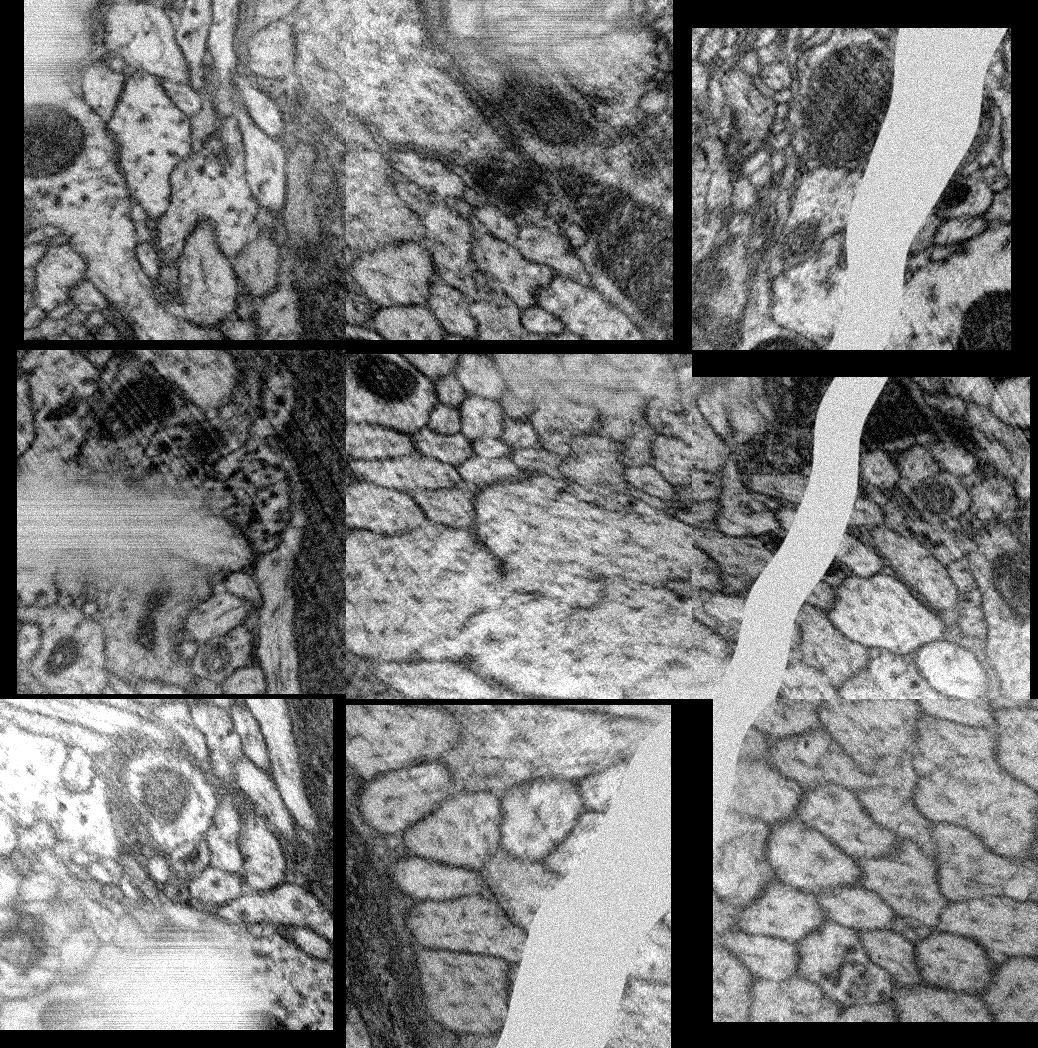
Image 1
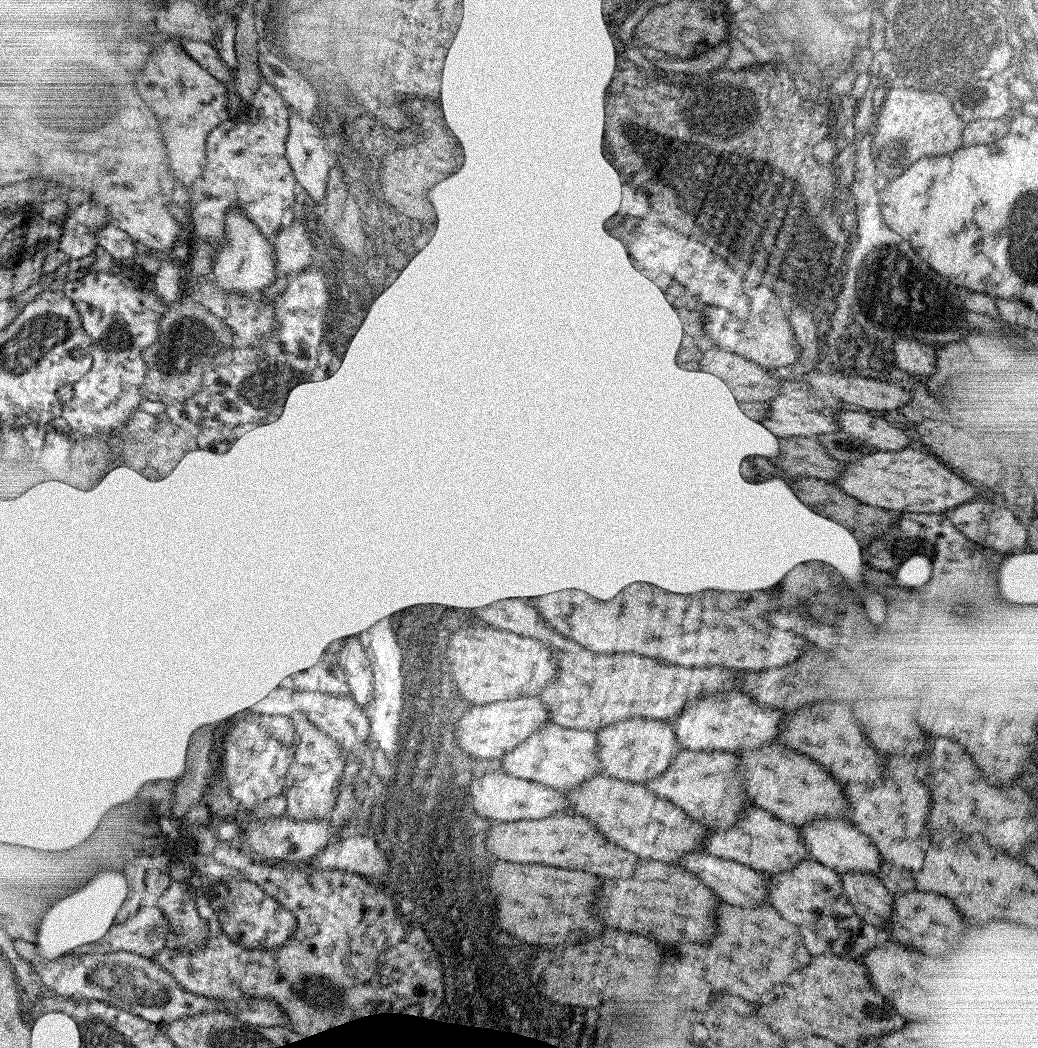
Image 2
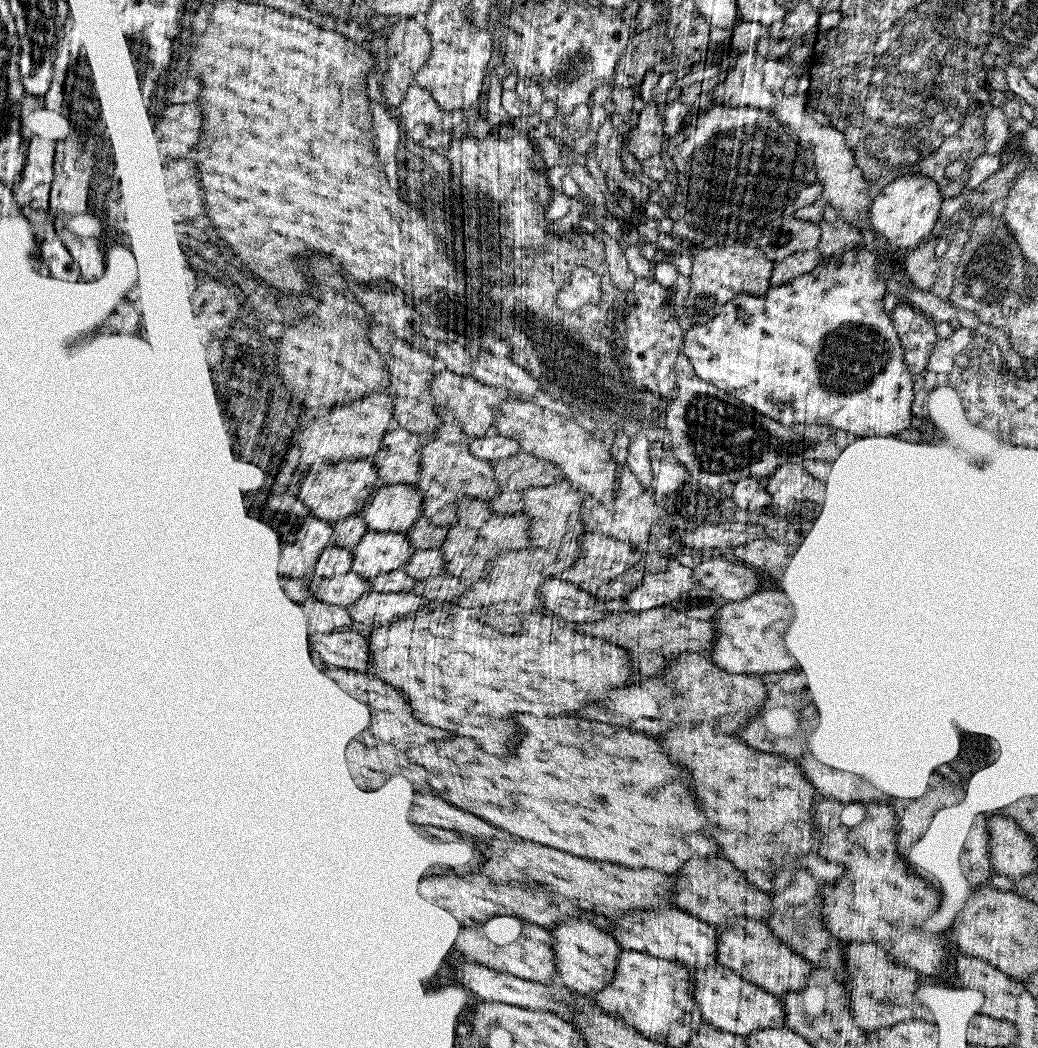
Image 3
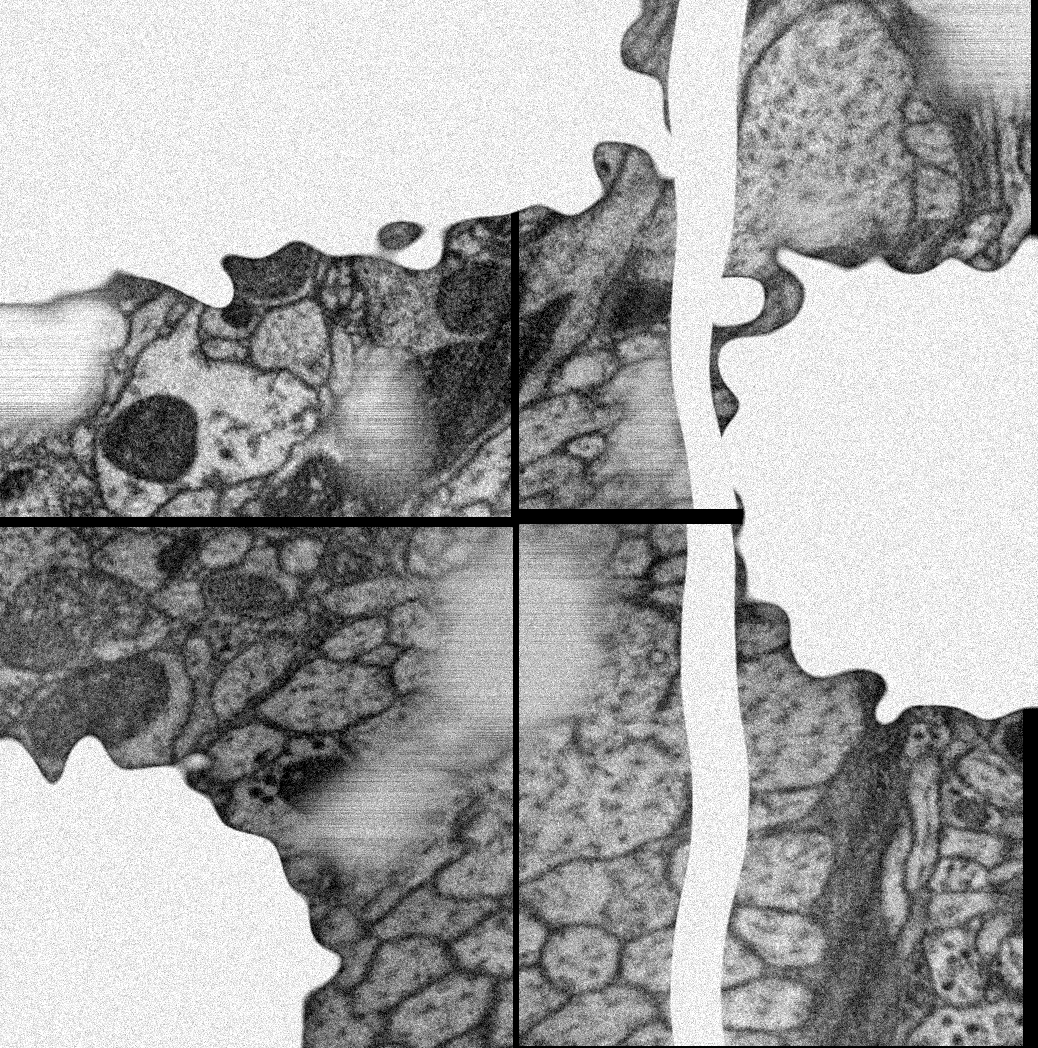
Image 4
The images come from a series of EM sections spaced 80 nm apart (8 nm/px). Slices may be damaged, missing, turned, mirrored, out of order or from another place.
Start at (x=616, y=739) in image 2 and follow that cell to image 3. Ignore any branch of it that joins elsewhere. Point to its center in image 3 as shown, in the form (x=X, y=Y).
(x=585, y=954)

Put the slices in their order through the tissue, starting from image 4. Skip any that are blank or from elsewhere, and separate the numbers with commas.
4, 2, 1, 3

